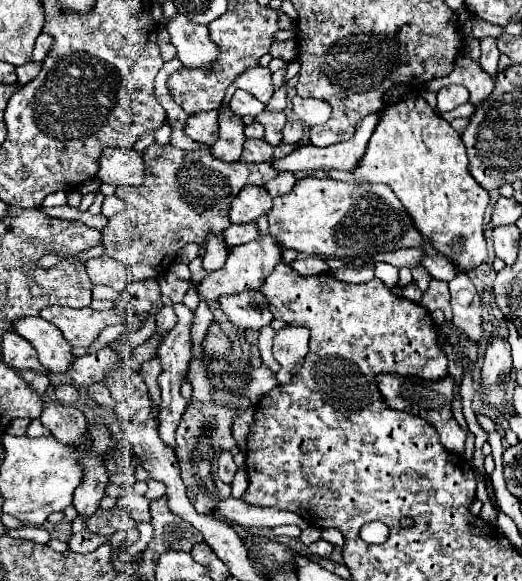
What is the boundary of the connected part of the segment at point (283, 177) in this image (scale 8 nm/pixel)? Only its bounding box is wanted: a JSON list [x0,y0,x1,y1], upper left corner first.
[265,172,295,196]

